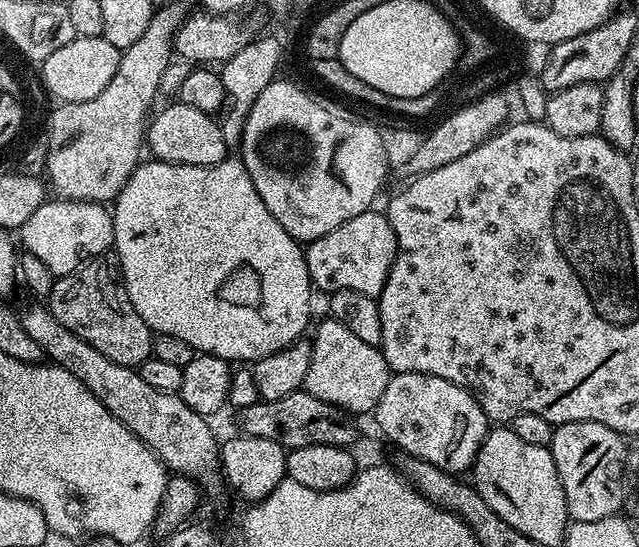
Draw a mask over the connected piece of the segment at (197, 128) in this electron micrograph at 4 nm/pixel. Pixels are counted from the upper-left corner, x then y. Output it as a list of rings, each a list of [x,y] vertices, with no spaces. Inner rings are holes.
[[[172,101],[168,107],[160,106],[150,116],[145,128],[145,147],[152,151],[154,158],[160,163],[173,165],[217,165],[222,159],[228,158],[227,142],[229,136],[214,114],[202,111],[193,105],[185,105]],[[159,111],[159,112],[158,112]]]

